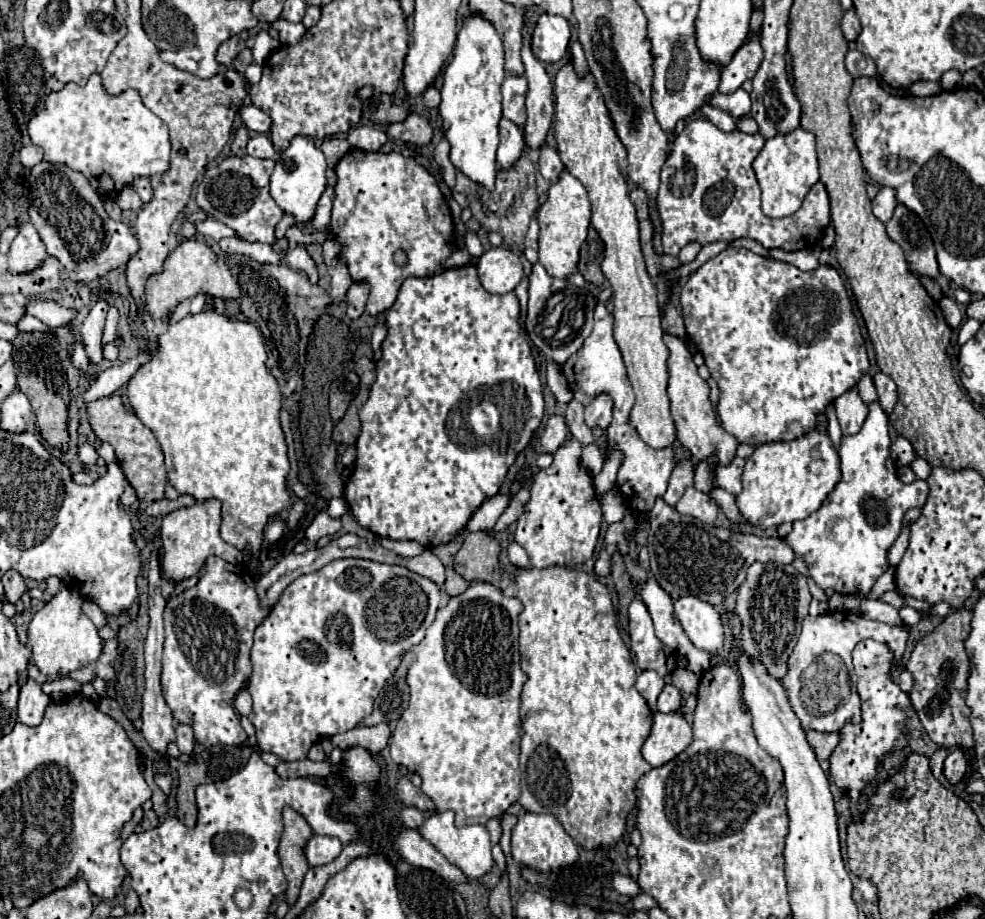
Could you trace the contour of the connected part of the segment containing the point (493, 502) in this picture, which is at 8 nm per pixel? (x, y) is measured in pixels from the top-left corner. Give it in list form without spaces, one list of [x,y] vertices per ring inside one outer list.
[[[498,493],[490,499],[486,499],[478,511],[472,515],[472,519],[468,521],[468,529],[470,531],[480,531],[480,529],[492,529],[494,523],[498,521],[498,517],[506,511],[510,503],[510,493]]]

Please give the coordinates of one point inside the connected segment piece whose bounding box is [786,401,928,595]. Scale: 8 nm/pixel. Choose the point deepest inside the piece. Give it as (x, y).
(845, 544)

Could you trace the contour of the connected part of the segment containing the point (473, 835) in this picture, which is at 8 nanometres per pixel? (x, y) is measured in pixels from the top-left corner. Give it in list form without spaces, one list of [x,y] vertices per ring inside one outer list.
[[[448,810],[444,813],[434,813],[430,815],[424,825],[420,827],[420,833],[448,859],[450,865],[458,867],[466,879],[474,881],[474,879],[480,879],[484,877],[486,873],[490,873],[492,865],[494,865],[494,859],[492,859],[492,843],[490,843],[490,835],[486,831],[484,825],[466,825],[466,827],[456,827],[454,825],[455,814],[454,811]]]

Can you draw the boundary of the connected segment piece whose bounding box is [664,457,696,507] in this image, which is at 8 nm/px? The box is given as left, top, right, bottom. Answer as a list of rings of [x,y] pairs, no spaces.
[[[692,457],[680,461],[674,469],[672,469],[672,475],[670,475],[670,481],[668,481],[668,491],[664,493],[664,501],[668,505],[676,505],[678,499],[682,497],[684,489],[688,485],[694,485],[694,471],[696,471],[696,461]]]

